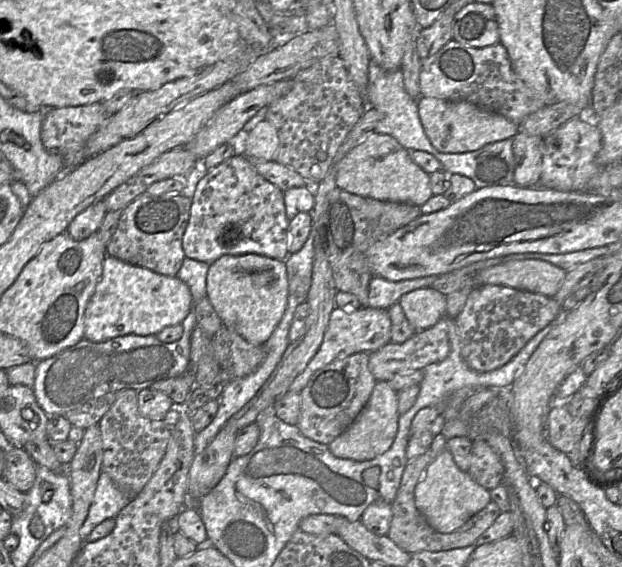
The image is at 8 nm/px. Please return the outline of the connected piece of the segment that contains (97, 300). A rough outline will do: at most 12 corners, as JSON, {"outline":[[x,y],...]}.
{"outline":[[106,256],[84,339],[181,324],[189,287]]}

